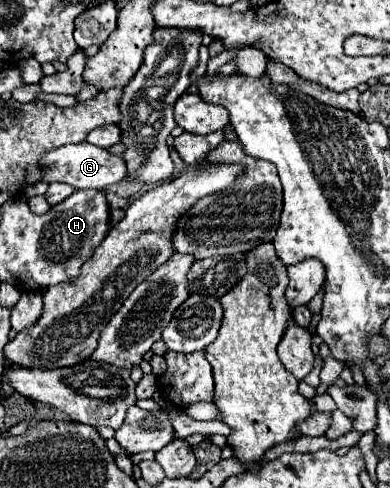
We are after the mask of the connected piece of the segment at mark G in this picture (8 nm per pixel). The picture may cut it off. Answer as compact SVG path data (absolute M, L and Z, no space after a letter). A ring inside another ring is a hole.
M87 141L77 143L77 145L63 145L59 149L47 151L41 159L41 169L43 169L43 179L45 183L69 183L75 189L97 189L103 191L105 187L119 183L121 179L127 177L127 167L125 161L119 155L111 155L107 149L101 149L97 145L91 145Z

